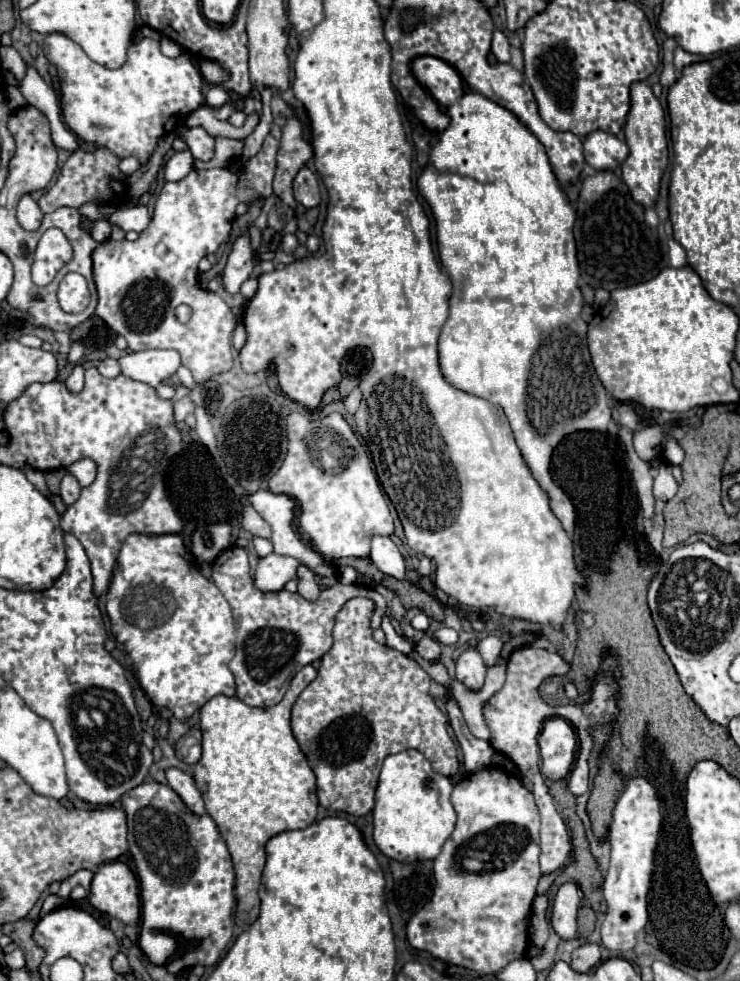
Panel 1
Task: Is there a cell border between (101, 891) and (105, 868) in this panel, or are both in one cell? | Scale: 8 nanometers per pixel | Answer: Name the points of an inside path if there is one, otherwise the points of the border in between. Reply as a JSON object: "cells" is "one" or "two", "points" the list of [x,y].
{"cells":"one","points":[[103,878]]}

